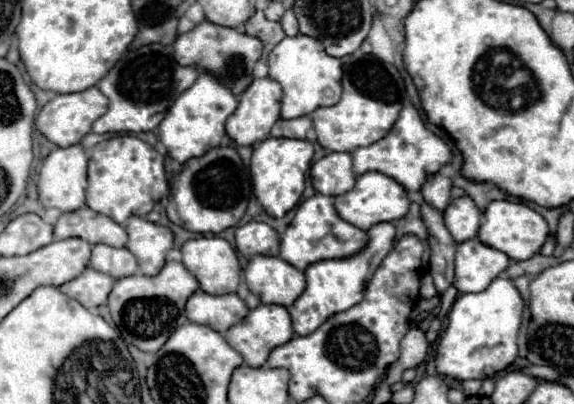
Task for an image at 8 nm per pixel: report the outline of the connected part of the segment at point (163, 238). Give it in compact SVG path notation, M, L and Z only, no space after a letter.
M131 217L127 223L127 233L129 233L129 241L127 241L127 249L137 257L139 261L139 271L143 275L157 275L163 269L163 263L167 261L167 253L173 249L173 233L167 227L155 225L143 217Z

